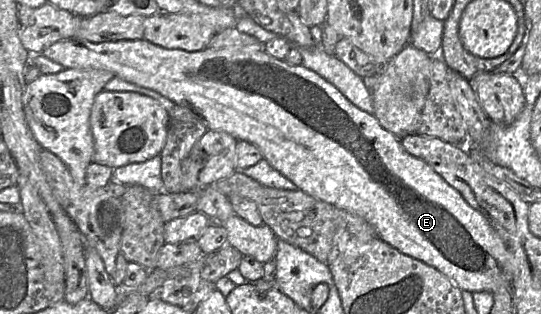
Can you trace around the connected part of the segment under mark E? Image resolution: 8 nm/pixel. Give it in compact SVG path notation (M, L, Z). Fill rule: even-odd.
M67 39L56 42L41 52L41 55L61 64L65 69L98 69L112 72L116 77L140 87L154 90L177 105L185 106L195 112L204 122L207 130L222 131L233 136L237 141L247 141L256 146L262 156L275 170L295 184L297 189L337 208L346 210L365 219L375 229L377 236L399 252L434 267L460 290L471 293L487 291L492 293L504 281L510 281L510 264L512 255L505 242L491 226L487 218L472 208L462 195L450 186L425 161L410 155L400 143L400 139L384 129L373 114L364 112L348 101L331 83L316 72L301 65L290 65L285 60L279 60L269 55L264 49L251 50L244 48L205 48L196 52L182 49L166 49L147 40L109 41L92 43Z

